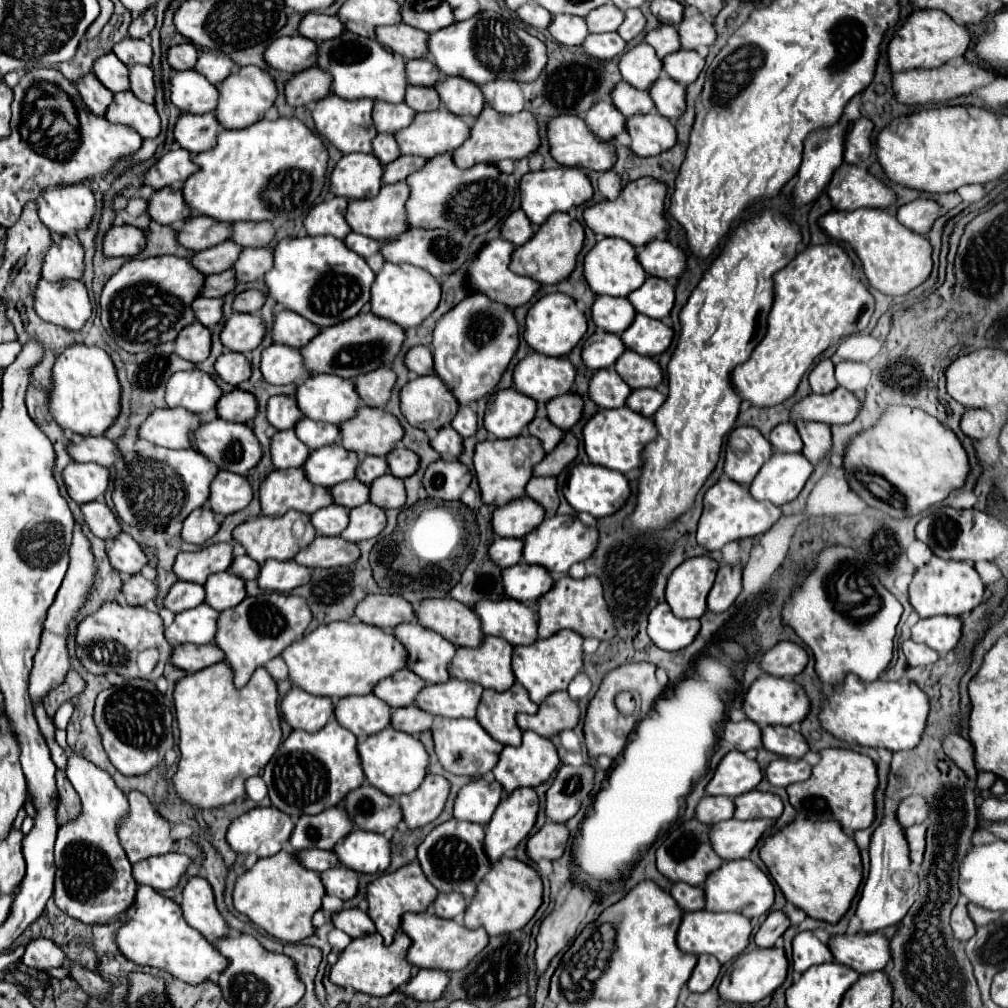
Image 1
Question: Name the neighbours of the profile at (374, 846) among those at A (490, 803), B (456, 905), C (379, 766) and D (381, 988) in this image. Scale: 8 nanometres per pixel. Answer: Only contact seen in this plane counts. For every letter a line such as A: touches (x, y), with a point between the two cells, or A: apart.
A: apart
B: apart
C: apart
D: apart

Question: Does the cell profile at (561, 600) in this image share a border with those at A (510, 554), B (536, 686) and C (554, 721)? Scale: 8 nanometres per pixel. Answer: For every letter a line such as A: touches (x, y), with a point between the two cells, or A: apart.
A: apart
B: touches (562, 630)
C: apart

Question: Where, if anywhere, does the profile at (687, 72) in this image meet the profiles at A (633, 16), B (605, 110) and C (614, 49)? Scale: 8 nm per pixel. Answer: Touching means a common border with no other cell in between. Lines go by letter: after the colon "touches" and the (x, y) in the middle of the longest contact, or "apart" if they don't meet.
A: apart
B: apart
C: apart

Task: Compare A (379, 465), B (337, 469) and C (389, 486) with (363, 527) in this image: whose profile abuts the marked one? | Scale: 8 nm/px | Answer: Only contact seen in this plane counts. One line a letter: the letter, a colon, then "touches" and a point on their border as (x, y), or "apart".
A: apart
B: apart
C: touches (377, 505)

